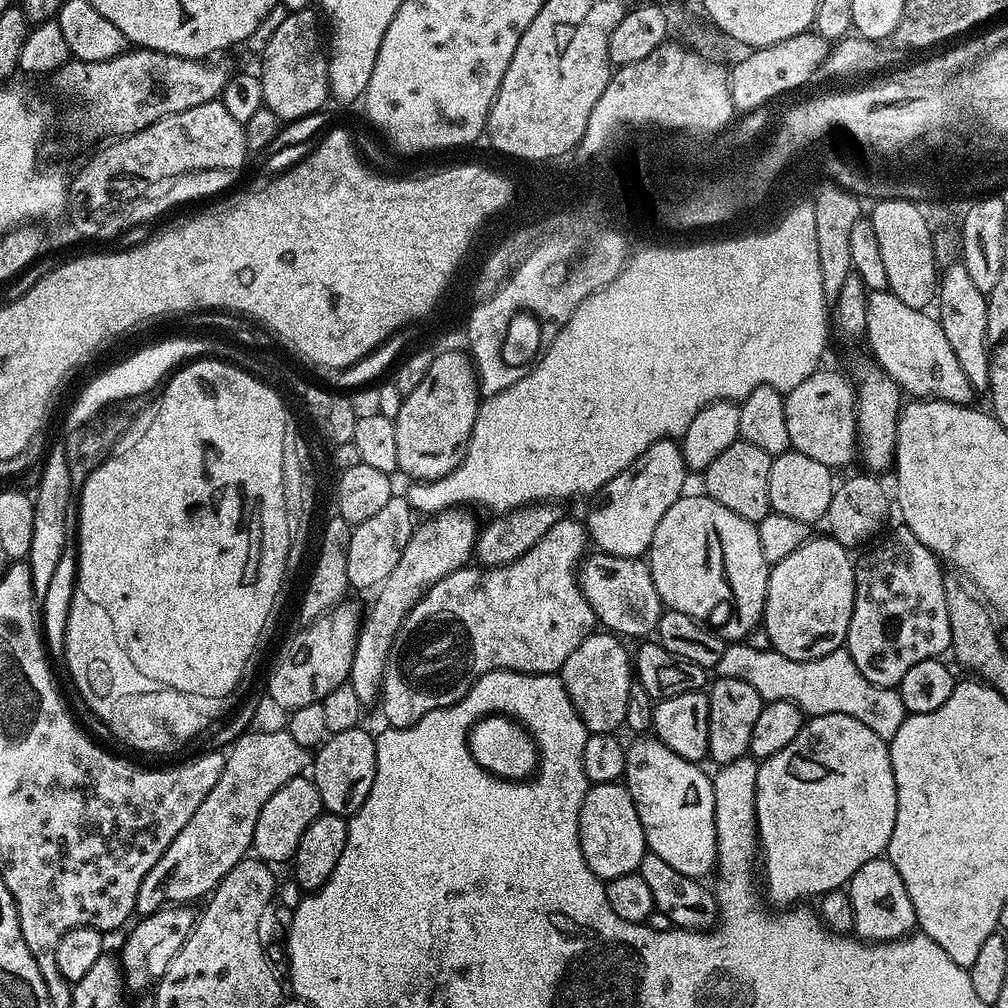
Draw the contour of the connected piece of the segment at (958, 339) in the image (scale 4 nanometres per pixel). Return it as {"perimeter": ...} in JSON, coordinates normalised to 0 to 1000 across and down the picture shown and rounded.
{"perimeter":[[[948,260],[944,264],[945,266],[938,274],[936,271],[931,278],[931,302],[933,298],[931,316],[938,336],[942,338],[942,344],[946,346],[946,351],[950,354],[950,363],[954,363],[954,371],[958,371],[962,383],[969,390],[979,390],[982,379],[980,294],[966,284],[966,279],[955,261]]]}

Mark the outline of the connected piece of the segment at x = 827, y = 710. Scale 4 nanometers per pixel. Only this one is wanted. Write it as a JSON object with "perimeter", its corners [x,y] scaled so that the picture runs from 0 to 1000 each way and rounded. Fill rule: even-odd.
{"perimeter":[[[726,637],[719,642],[716,653],[712,653],[708,667],[711,672],[744,677],[758,695],[779,694],[802,712],[819,708],[839,708],[843,712],[851,712],[855,720],[863,720],[863,724],[867,724],[867,728],[878,736],[883,736],[887,728],[891,728],[891,720],[895,720],[899,709],[892,686],[888,682],[876,683],[860,676],[839,642],[815,653],[785,655],[766,643],[748,645],[748,641],[741,637]]]}

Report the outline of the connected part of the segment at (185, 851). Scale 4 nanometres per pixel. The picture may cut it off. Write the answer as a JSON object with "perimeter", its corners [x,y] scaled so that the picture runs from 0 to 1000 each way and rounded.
{"perimeter":[[[247,724],[242,729],[237,730],[233,736],[225,743],[220,768],[216,776],[212,776],[212,784],[200,792],[200,800],[192,804],[192,812],[181,819],[177,831],[169,835],[165,847],[157,851],[153,863],[145,867],[141,879],[137,883],[135,892],[135,905],[140,910],[153,907],[157,902],[164,899],[187,899],[199,889],[205,890],[207,886],[217,877],[219,871],[231,861],[237,853],[243,852],[247,848],[250,832],[252,831],[252,819],[256,819],[256,808],[260,808],[260,800],[268,796],[268,792],[284,776],[288,776],[293,770],[303,769],[307,765],[312,753],[311,747],[307,743],[301,742],[288,732],[285,724],[278,726],[253,726]]]}

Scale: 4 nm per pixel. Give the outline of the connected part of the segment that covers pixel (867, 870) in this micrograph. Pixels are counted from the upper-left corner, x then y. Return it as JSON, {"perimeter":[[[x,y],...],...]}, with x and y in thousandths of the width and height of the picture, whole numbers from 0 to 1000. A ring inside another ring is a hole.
{"perimeter":[[[870,851],[859,855],[846,867],[839,878],[839,884],[845,903],[848,928],[858,935],[880,935],[894,932],[910,920],[907,899],[903,895],[903,887],[899,887],[899,879],[895,871],[891,871],[891,863],[879,851]]]}

